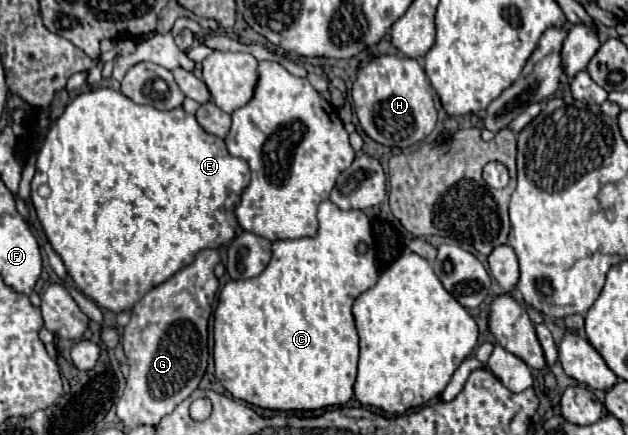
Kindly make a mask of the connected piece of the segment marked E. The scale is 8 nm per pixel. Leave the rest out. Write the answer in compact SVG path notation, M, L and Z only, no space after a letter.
M95 88L91 92L77 94L63 110L63 114L51 124L47 130L45 142L37 154L37 170L31 180L31 202L35 206L37 218L41 222L41 228L53 246L53 250L61 256L69 276L73 278L75 286L97 306L107 308L111 312L131 310L137 300L141 300L151 288L163 284L169 280L177 270L185 268L193 262L195 254L203 248L221 248L235 236L237 220L235 220L235 206L239 204L241 190L249 184L249 168L247 162L241 158L235 158L227 152L225 142L209 132L205 132L193 114L187 114L183 108L173 110L157 110L153 106L135 104L121 92L115 92L111 88Z

